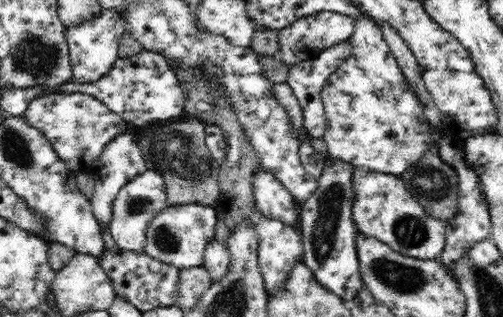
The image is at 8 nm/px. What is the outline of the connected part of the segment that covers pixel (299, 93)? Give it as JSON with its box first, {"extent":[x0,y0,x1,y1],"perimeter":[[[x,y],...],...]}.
{"extent":[287,41,349,138],"perimeter":[[[344,41],[333,44],[325,51],[319,52],[318,56],[306,59],[292,65],[288,72],[287,83],[291,86],[294,96],[303,108],[303,128],[307,129],[312,138],[322,138],[327,127],[327,120],[322,103],[322,92],[328,77],[348,58],[349,44]]]}

